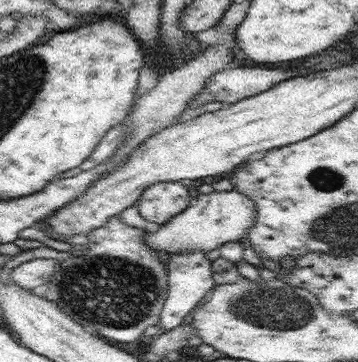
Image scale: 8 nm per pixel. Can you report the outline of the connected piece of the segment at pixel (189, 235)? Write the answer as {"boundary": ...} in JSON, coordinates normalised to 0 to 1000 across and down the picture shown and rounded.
{"boundary":[[[668,525],[559,536],[550,561],[522,569],[503,591],[444,619],[444,635],[405,641],[399,666],[433,699],[466,699],[469,707],[522,693],[581,693],[606,688],[637,666],[673,666],[693,655],[696,630],[718,602],[718,577],[707,550],[668,533]]]}

